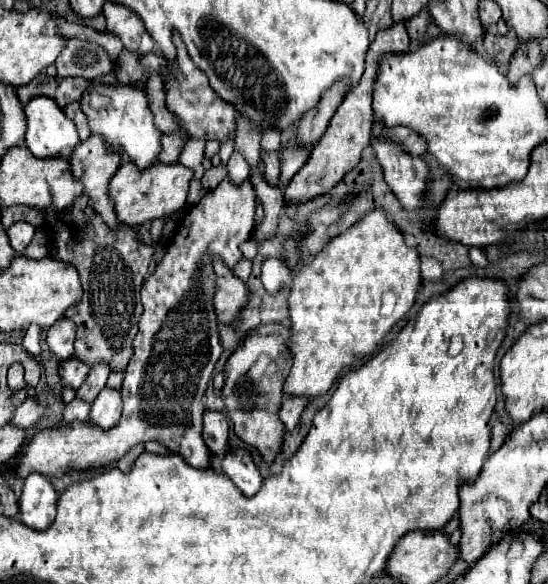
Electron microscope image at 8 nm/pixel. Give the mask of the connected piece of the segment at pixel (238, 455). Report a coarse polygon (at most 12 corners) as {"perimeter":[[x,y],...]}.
{"perimeter":[[244,448],[222,458],[222,472],[254,496],[264,478]]}

